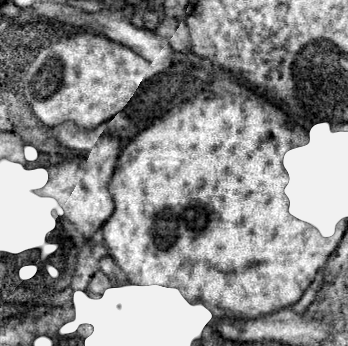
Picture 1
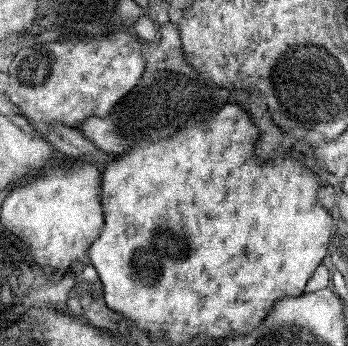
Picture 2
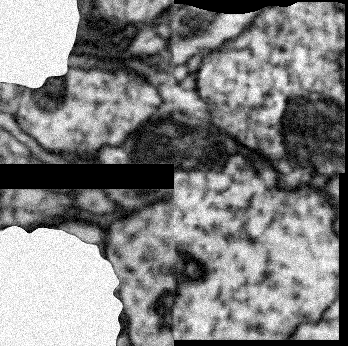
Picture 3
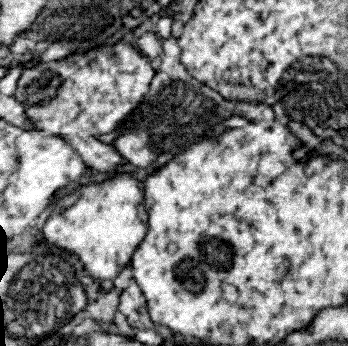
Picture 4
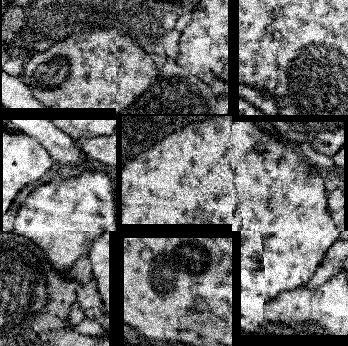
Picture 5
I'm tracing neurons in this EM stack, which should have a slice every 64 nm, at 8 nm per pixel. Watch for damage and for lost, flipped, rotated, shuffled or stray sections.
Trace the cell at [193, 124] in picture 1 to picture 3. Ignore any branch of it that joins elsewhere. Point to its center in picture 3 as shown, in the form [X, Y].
[219, 266]

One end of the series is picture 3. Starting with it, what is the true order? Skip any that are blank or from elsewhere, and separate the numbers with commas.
3, 2, 4, 5, 1

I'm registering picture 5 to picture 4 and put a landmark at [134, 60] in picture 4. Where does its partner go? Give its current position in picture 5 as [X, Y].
[134, 56]

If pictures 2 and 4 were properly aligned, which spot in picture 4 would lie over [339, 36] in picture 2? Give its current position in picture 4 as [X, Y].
[342, 45]

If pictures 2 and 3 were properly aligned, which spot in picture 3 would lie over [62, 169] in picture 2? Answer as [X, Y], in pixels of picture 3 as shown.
[71, 218]

